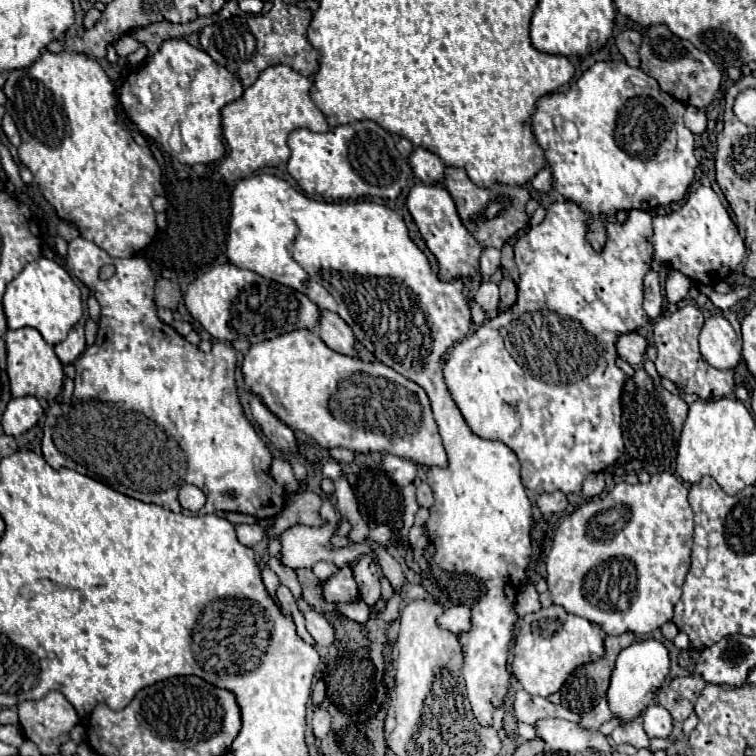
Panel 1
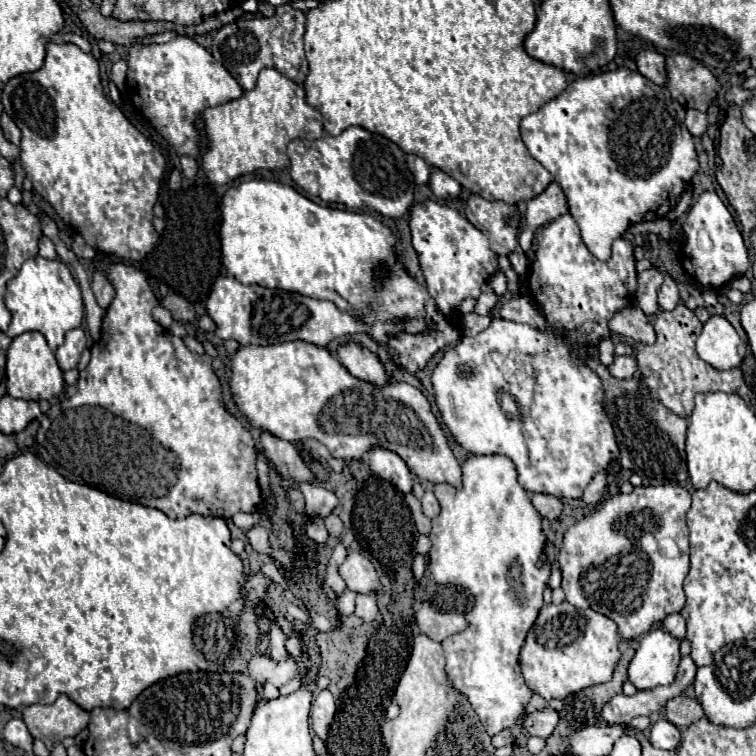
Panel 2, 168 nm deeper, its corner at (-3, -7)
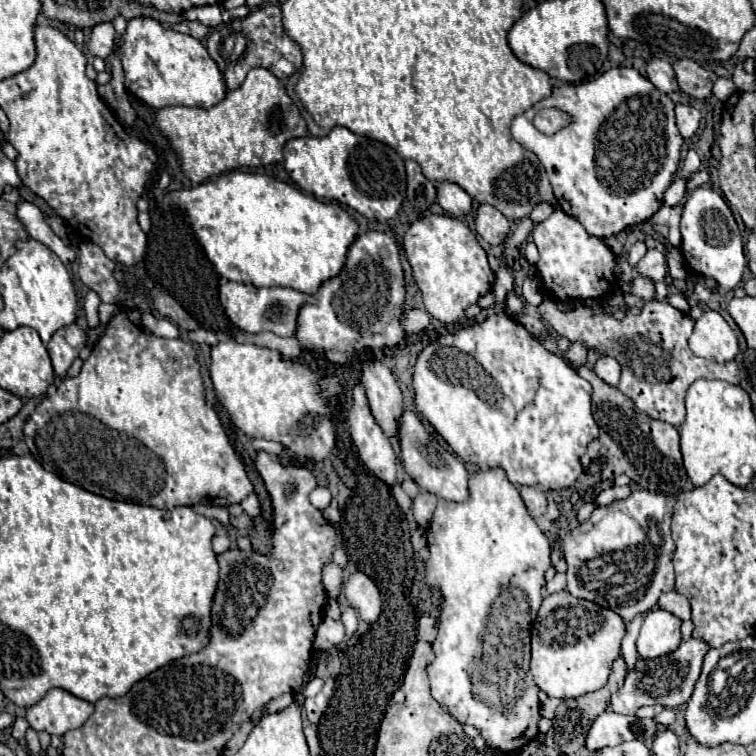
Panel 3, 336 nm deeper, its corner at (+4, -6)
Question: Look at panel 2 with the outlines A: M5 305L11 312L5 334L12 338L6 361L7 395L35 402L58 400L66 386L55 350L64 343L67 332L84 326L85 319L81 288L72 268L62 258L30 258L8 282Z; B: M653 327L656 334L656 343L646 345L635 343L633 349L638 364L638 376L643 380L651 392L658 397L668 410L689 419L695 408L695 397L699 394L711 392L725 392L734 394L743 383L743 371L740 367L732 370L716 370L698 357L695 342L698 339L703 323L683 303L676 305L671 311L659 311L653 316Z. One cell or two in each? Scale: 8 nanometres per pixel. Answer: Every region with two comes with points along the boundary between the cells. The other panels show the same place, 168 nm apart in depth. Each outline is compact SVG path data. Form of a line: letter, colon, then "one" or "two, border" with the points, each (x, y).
A: two, border (12, 339), (24, 331), (35, 330), (43, 336), (47, 345), (54, 351)
B: one

